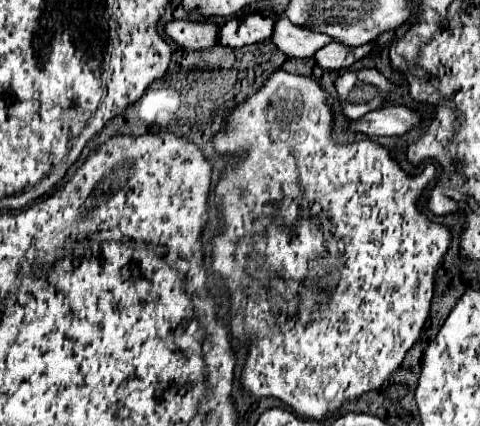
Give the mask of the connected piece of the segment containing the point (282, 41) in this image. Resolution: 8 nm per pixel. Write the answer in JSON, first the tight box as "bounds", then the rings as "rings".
{"bounds":[271,16,331,58],"rings":[[[285,16],[273,26],[271,42],[289,58],[311,58],[319,48],[331,42],[327,34],[319,34],[307,28],[293,26]]]}

